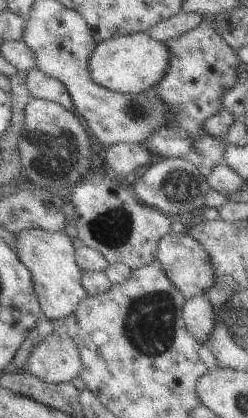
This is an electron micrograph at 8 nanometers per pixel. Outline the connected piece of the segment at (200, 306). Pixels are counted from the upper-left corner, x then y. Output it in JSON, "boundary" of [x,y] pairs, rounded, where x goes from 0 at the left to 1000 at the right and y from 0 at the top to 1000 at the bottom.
{"boundary":[[[831,703],[750,715],[738,737],[750,787],[815,821],[835,821],[855,806],[871,778],[871,746]]]}

